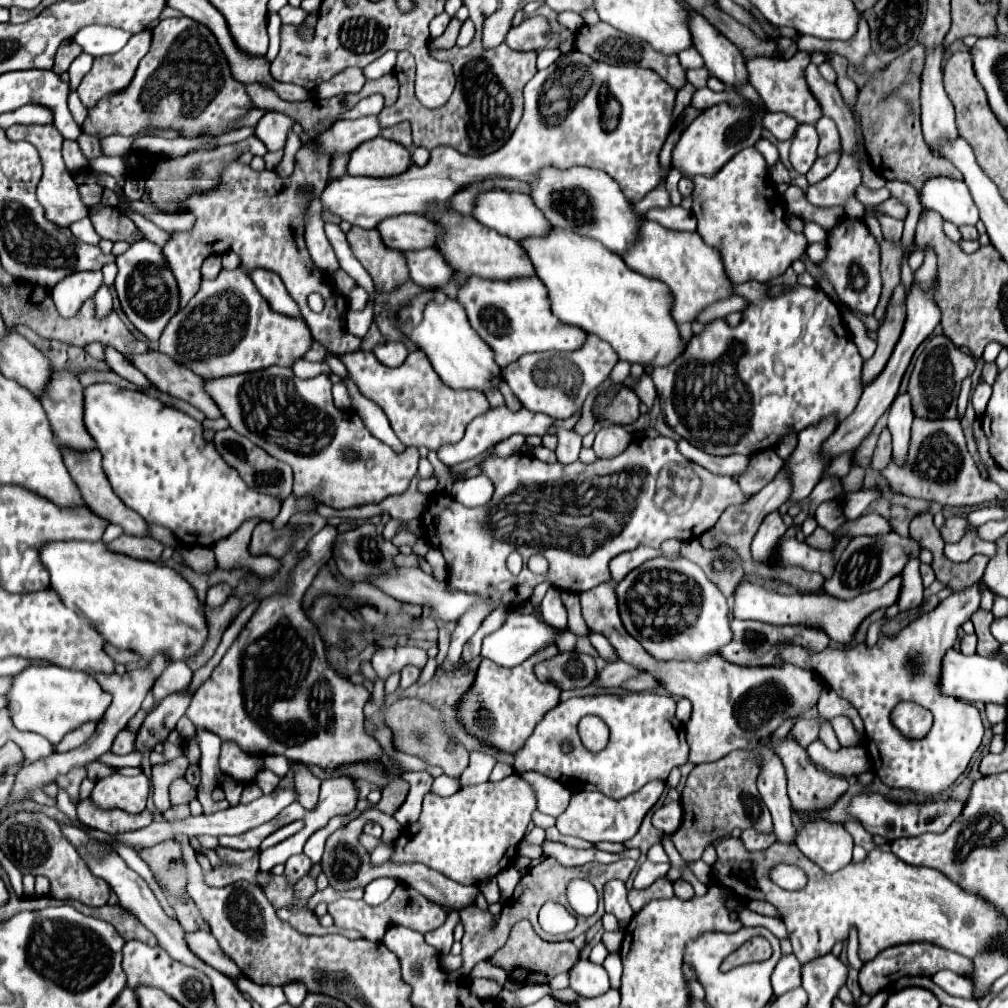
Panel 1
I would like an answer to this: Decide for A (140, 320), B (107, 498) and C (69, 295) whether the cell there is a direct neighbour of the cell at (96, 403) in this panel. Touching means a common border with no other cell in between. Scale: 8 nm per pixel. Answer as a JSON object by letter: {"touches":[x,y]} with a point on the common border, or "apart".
{"A":"apart","B":{"touches":[115,492]},"C":"apart"}

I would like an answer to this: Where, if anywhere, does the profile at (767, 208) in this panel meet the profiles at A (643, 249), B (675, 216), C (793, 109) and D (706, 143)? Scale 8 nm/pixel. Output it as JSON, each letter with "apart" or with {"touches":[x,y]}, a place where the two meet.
{"A":{"touches":[720,253]},"B":{"touches":[695,218]},"C":"apart","D":{"touches":[723,165]}}

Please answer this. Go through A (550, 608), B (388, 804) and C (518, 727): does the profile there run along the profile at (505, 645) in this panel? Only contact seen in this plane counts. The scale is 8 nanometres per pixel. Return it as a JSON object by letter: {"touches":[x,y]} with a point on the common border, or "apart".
{"A":{"touches":[551,624]},"B":"apart","C":{"touches":[518,664]}}

